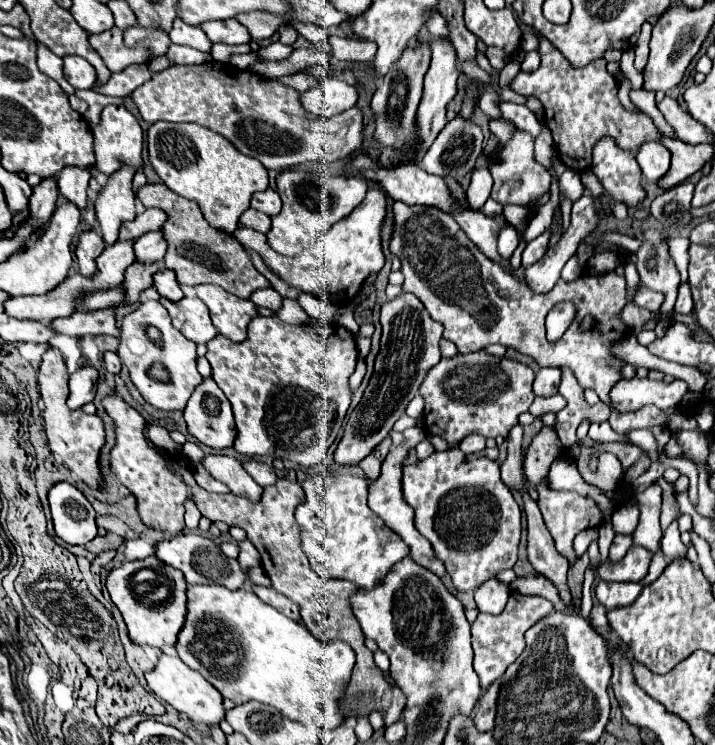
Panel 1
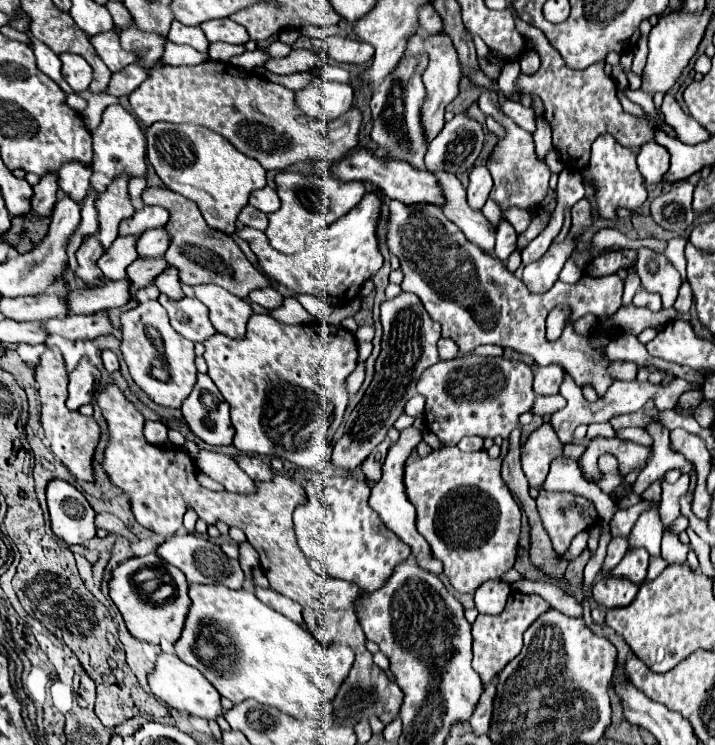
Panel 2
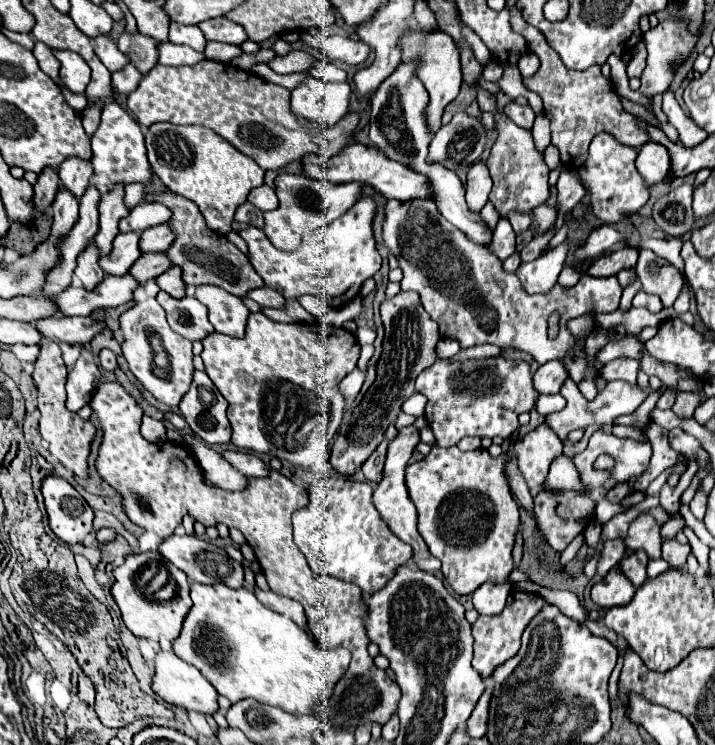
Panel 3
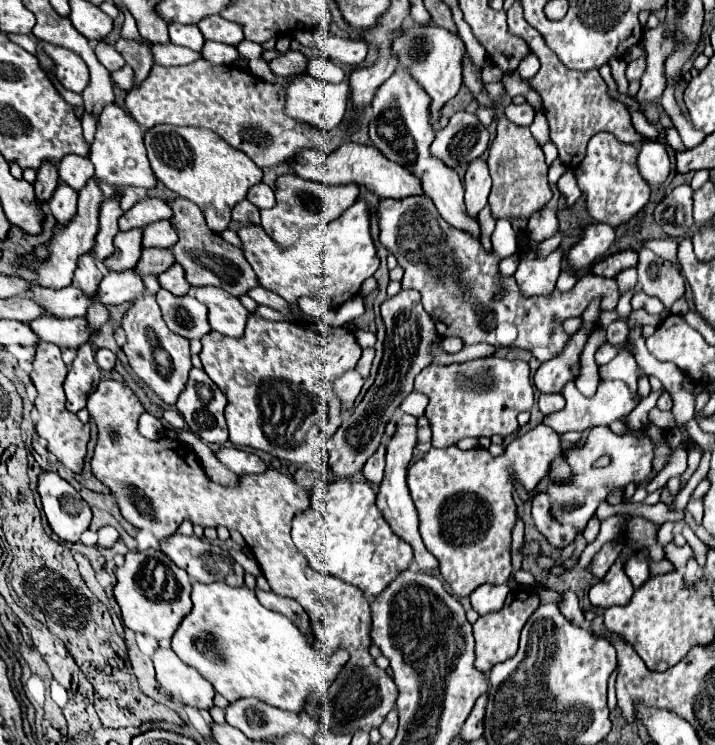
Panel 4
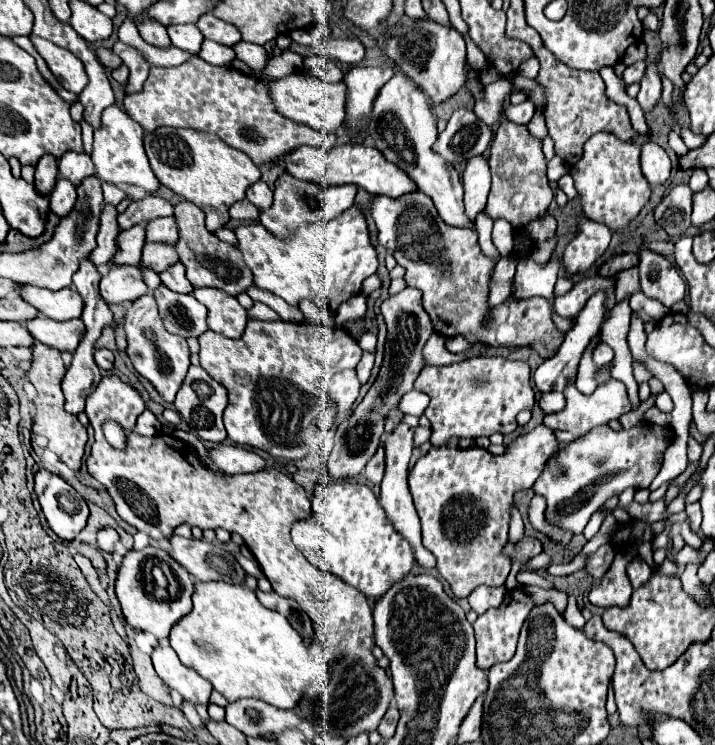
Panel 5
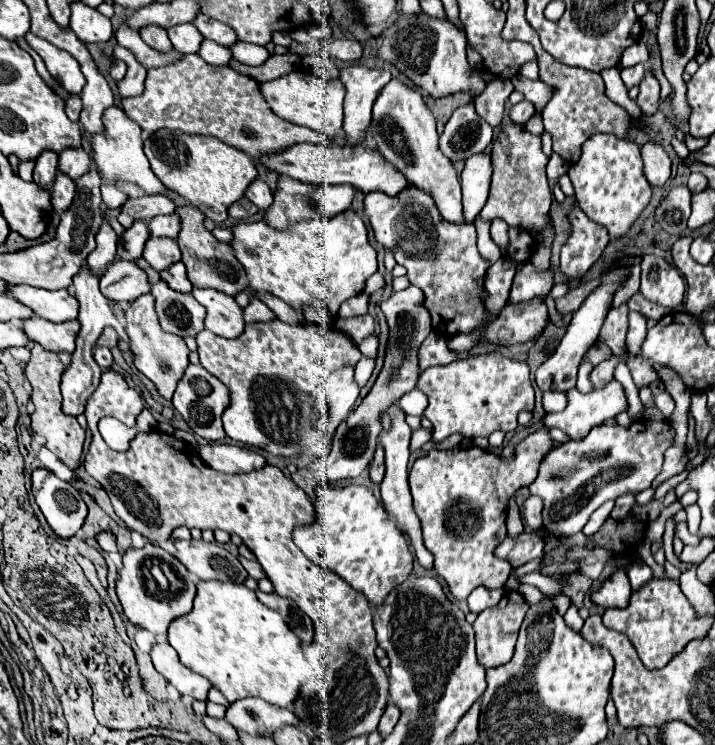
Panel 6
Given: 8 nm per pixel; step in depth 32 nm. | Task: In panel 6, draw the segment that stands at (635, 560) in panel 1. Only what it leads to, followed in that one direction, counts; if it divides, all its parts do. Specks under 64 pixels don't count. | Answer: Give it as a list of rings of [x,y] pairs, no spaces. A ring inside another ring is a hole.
[[[642,560],[638,562],[632,562],[628,566],[628,578],[630,578],[630,584],[632,584],[632,590],[638,590],[640,586],[644,586],[646,582],[652,580],[652,570],[648,568],[648,564],[644,564]]]

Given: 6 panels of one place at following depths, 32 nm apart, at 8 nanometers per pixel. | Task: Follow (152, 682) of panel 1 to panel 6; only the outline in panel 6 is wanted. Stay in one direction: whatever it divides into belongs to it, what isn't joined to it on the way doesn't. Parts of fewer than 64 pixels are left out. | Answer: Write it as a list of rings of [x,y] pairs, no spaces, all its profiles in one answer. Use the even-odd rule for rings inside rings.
[[[156,642],[154,648],[152,648],[152,662],[154,662],[154,668],[180,692],[180,694],[186,694],[190,698],[200,698],[200,700],[206,700],[206,694],[210,690],[210,682],[188,670],[186,666],[182,666],[182,662],[178,660],[178,654],[176,650],[168,644],[168,642]]]

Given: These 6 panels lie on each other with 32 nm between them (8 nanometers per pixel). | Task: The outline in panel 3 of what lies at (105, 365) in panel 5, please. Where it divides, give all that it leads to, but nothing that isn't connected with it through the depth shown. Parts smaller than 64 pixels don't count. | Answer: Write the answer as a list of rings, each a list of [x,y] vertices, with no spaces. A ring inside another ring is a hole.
[[[100,350],[98,358],[100,358],[100,366],[104,370],[110,370],[112,372],[116,368],[116,354],[112,350]]]

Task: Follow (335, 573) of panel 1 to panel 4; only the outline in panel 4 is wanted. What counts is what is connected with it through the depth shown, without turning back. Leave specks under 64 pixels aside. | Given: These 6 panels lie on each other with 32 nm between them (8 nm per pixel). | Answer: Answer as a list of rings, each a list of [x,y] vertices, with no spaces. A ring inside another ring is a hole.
[[[318,480],[312,488],[310,508],[292,520],[292,540],[312,568],[356,584],[366,598],[384,592],[414,560],[412,548],[392,532],[376,506],[376,494],[366,482]]]

